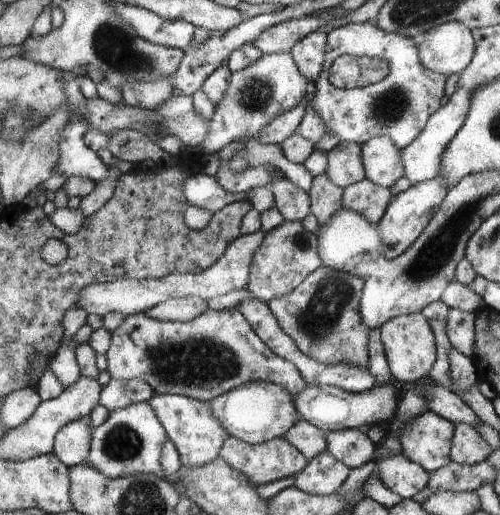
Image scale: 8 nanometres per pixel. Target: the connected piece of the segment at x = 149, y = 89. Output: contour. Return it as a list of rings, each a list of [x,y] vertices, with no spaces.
[[[162,78],[162,80],[126,84],[126,88],[121,92],[123,100],[132,108],[156,110],[172,96],[174,87],[171,80],[171,78]]]

